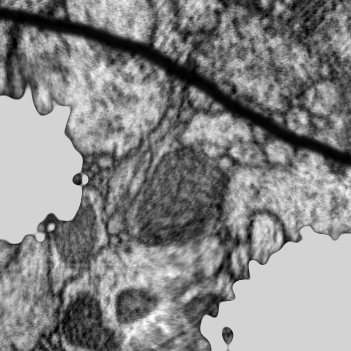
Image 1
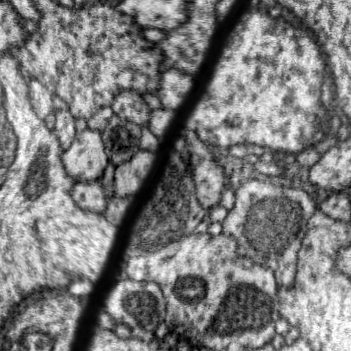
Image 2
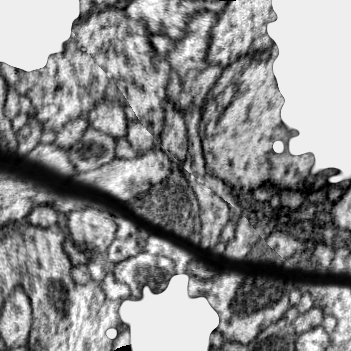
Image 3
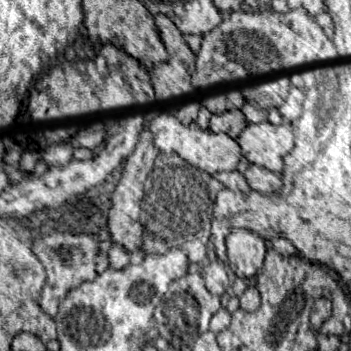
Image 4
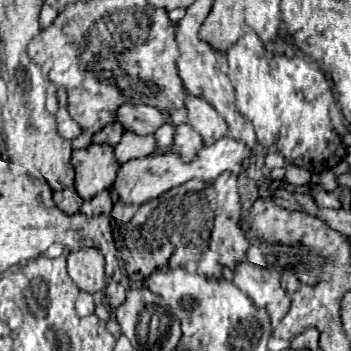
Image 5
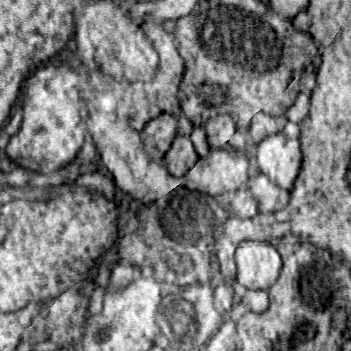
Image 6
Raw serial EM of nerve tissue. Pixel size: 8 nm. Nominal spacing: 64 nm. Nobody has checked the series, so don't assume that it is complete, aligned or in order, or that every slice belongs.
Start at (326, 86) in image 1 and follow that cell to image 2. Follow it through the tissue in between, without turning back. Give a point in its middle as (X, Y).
(41, 101)

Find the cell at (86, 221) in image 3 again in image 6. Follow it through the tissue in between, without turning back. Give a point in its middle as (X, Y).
(259, 266)

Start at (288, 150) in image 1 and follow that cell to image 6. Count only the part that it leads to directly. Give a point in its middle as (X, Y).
(269, 199)

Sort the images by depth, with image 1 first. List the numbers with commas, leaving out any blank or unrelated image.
1, 2, 3, 4, 5, 6

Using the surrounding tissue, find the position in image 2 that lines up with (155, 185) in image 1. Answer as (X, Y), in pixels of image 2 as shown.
(174, 185)

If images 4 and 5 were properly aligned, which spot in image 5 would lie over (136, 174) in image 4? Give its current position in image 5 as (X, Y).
(230, 188)

